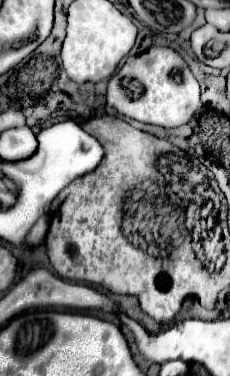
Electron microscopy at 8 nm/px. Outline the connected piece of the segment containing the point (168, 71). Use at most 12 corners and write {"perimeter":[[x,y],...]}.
{"perimeter":[[150,46],[112,74],[122,116],[178,128],[200,86],[178,52]]}

